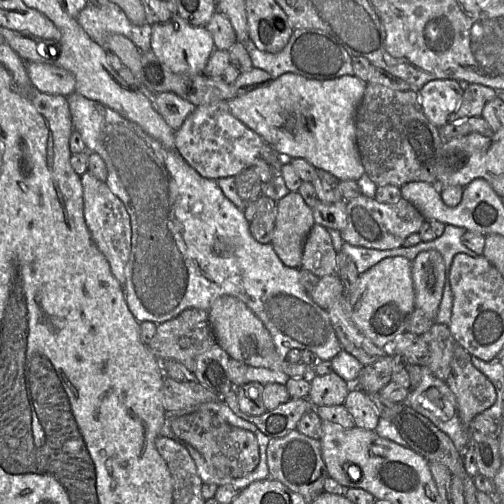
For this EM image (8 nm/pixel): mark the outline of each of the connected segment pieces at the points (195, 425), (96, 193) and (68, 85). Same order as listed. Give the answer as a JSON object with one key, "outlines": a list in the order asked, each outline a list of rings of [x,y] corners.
{"outlines":[[[[194,412],[174,419],[172,432],[190,444],[203,457],[208,467],[220,477],[242,478],[259,463],[259,448],[255,434],[235,427],[212,412]]],[[[89,171],[80,176],[83,187],[83,213],[91,237],[107,259],[114,277],[123,286],[125,267],[131,251],[131,221],[123,202],[108,188],[107,184]]],[[[27,62],[26,68],[30,80],[41,92],[67,97],[76,91],[75,76],[64,68],[38,62]]]]}

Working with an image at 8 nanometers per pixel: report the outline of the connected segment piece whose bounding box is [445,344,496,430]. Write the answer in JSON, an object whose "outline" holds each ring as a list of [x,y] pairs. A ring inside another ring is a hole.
{"outline":[[[459,344],[454,347],[451,372],[445,383],[456,398],[458,417],[467,430],[472,419],[496,400],[493,384],[472,365],[471,355]]]}

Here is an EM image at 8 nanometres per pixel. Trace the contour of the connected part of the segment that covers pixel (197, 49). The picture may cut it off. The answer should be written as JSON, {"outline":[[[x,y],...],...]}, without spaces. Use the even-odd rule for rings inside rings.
{"outline":[[[178,14],[170,20],[152,25],[151,51],[172,72],[179,74],[203,74],[206,63],[215,50],[213,38],[205,27],[194,27]]]}

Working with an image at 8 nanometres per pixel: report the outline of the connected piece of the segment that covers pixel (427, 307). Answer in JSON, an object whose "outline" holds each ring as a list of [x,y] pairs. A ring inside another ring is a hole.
{"outline":[[[434,249],[422,251],[412,261],[412,280],[415,294],[415,308],[419,308],[434,321],[443,295],[445,264],[442,255]]]}

